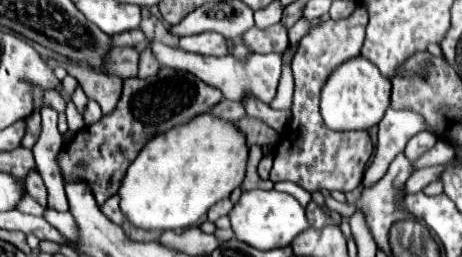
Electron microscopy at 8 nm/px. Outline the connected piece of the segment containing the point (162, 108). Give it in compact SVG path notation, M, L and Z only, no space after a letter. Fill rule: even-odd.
M162 67L156 77L126 79L116 111L102 117L98 123L80 129L72 137L72 141L64 143L64 147L60 149L58 165L64 183L84 181L92 189L96 203L102 205L108 197L118 193L128 165L136 159L146 141L150 141L158 133L172 129L174 125L188 123L192 117L210 111L220 101L220 89L176 69ZM80 161L84 163L84 167L76 165Z

